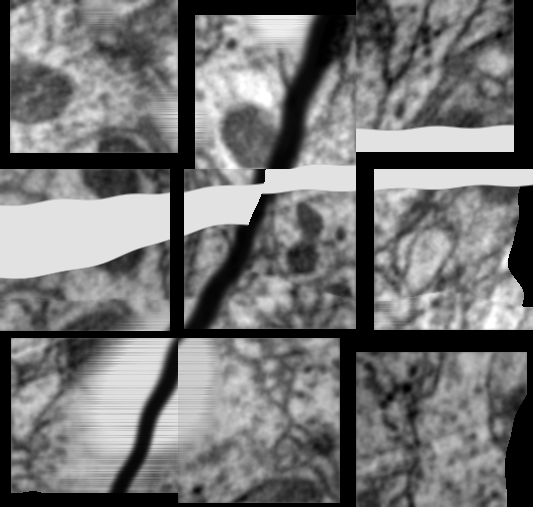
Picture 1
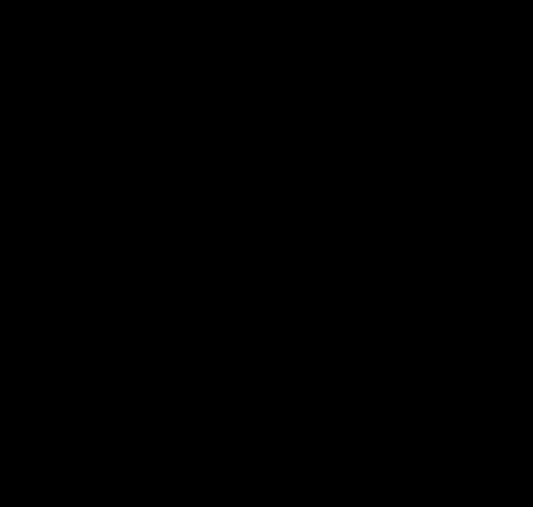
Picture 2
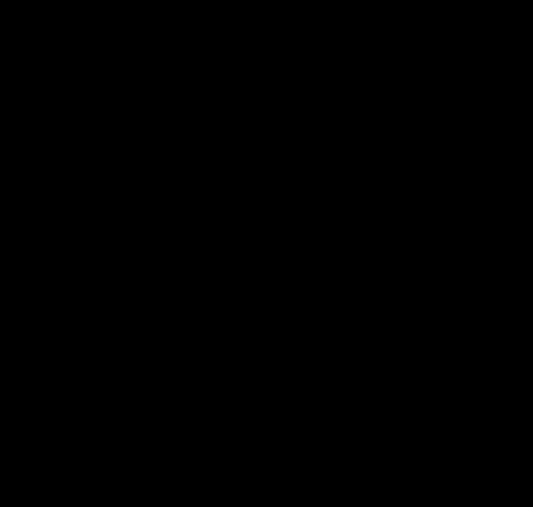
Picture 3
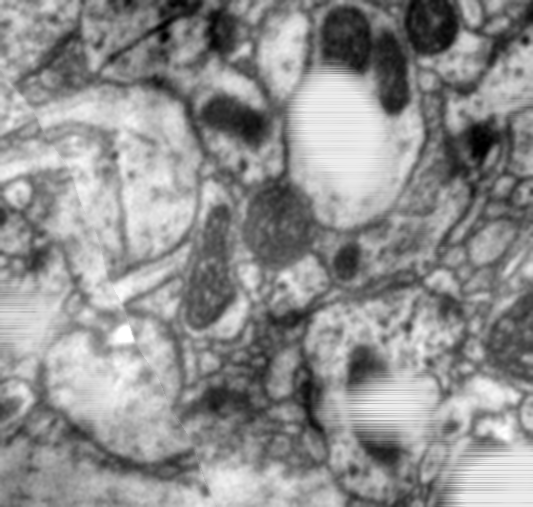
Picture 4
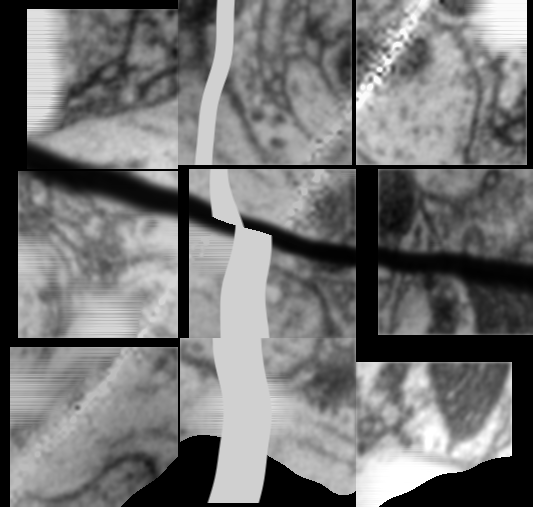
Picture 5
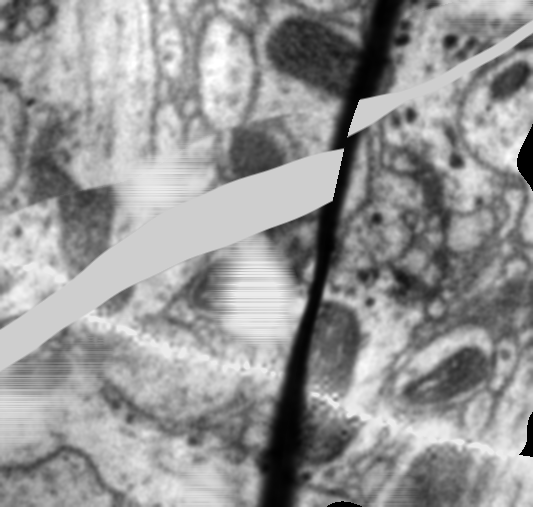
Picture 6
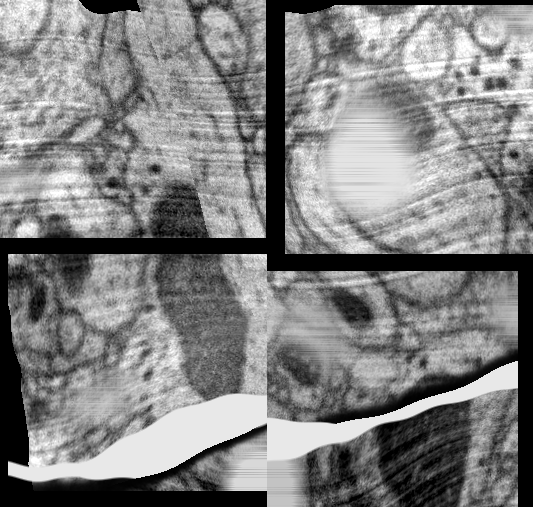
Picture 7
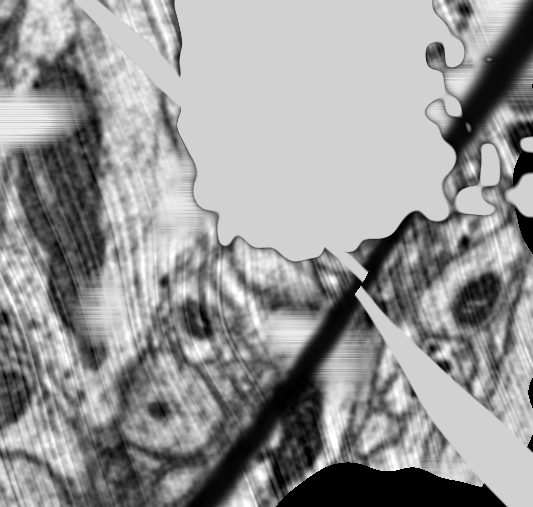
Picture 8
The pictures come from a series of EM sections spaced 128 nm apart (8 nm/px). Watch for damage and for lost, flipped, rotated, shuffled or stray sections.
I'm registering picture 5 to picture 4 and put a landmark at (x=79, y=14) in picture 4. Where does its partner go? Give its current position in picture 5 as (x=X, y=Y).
(x=129, y=34)

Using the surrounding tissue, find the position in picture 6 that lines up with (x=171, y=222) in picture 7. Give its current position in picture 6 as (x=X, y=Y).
(x=42, y=108)

